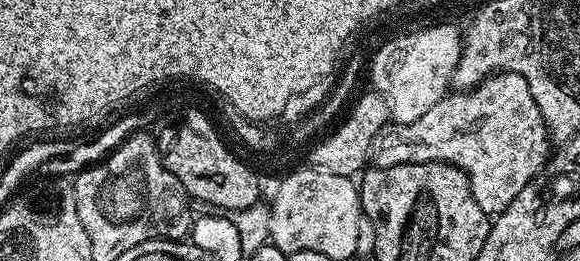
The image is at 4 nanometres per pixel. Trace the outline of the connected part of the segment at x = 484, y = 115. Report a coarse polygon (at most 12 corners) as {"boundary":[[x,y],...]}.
{"boundary":[[499,72],[374,140],[374,166],[450,162],[487,216],[552,142],[528,80]]}

